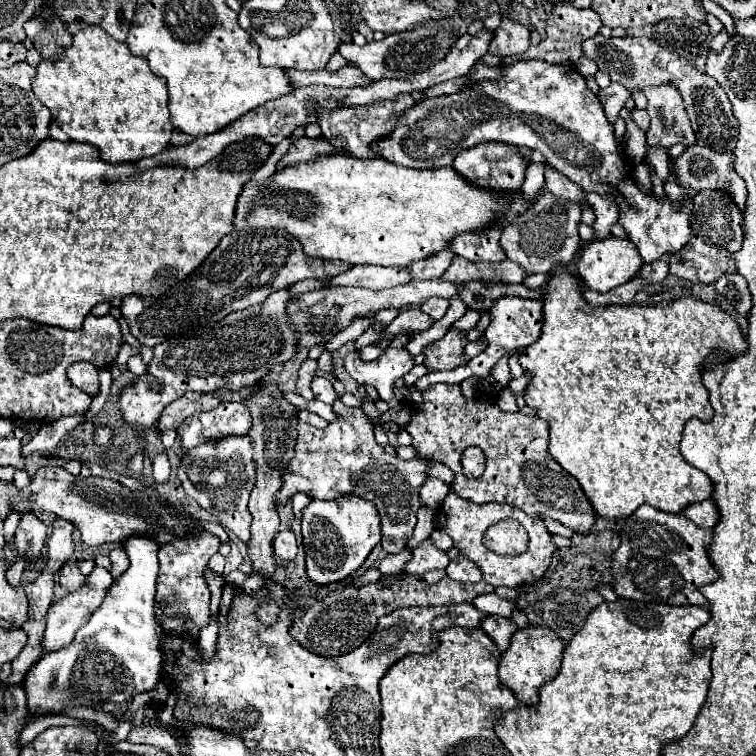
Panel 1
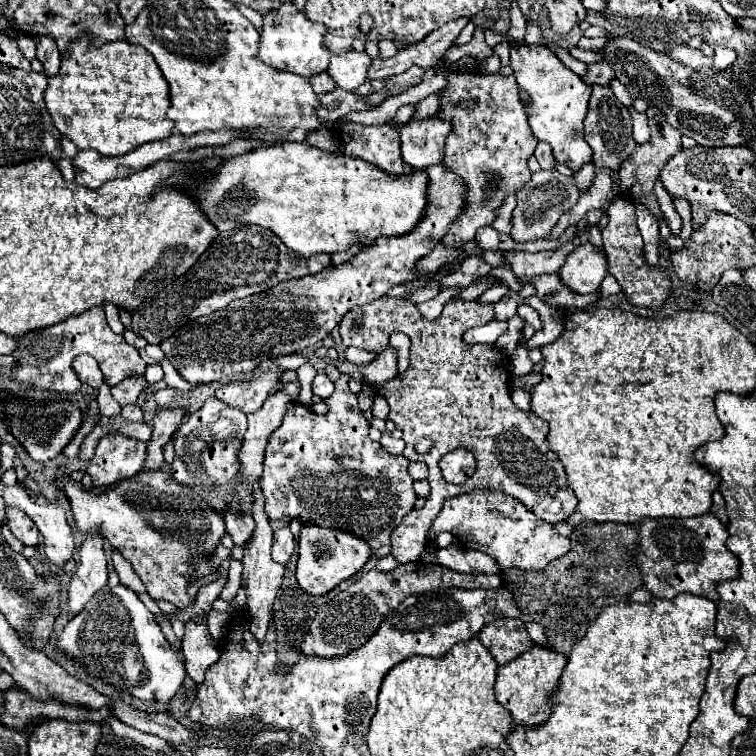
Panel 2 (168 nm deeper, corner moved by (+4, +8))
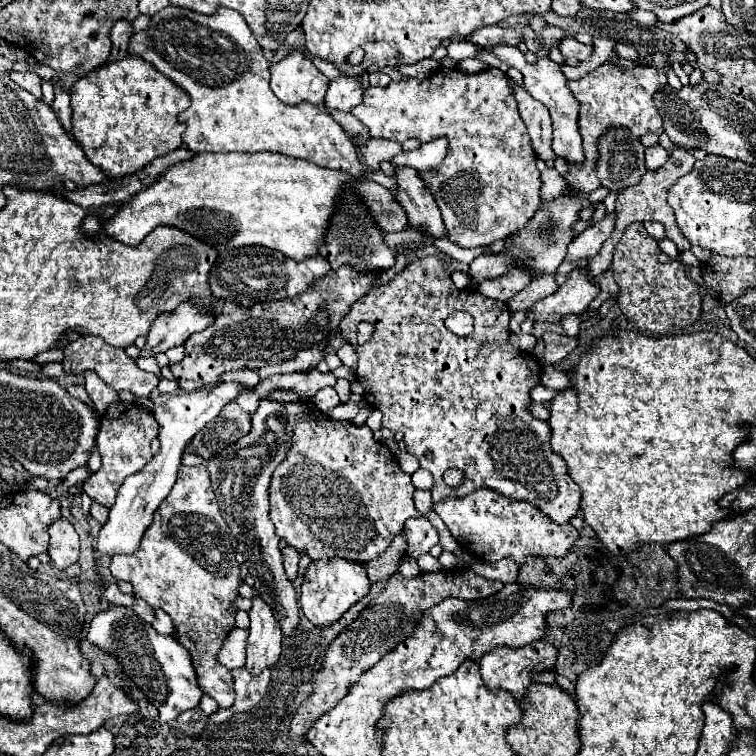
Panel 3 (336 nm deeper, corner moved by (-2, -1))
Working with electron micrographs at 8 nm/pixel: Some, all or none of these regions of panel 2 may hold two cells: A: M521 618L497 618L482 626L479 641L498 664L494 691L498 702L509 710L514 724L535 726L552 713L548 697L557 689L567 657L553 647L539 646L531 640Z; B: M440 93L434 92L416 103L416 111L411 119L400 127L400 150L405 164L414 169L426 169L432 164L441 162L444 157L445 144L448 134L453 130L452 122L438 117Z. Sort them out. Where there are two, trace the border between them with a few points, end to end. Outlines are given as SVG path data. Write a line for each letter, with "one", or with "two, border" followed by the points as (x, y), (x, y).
A: two, border (534, 643), (515, 657), (498, 665)
B: two, border (437, 113), (423, 119), (411, 118)

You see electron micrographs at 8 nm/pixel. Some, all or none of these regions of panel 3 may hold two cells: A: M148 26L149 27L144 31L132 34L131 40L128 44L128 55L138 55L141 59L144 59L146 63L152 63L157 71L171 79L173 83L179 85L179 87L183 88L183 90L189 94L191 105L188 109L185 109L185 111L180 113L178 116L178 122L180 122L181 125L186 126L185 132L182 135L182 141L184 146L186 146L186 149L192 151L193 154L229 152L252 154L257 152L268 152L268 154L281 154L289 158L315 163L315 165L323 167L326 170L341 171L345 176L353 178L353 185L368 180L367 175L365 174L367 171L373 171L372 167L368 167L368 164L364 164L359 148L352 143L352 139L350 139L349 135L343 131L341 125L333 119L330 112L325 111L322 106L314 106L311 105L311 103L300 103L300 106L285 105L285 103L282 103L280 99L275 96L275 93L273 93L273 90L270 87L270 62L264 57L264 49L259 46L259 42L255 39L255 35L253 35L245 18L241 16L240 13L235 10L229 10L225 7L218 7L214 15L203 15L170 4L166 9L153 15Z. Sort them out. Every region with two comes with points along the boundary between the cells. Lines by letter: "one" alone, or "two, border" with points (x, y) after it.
A: one

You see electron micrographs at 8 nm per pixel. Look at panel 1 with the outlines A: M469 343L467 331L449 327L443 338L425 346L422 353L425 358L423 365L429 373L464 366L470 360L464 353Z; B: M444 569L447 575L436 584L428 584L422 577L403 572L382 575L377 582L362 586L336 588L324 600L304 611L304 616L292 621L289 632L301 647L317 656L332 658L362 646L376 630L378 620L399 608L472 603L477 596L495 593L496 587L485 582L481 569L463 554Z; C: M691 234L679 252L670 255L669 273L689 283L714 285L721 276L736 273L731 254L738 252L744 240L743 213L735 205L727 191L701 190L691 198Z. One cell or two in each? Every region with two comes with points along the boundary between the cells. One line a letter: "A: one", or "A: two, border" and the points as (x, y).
A: one
B: two, border (446, 576), (448, 575), (452, 579), (464, 582), (476, 582), (482, 579)
C: one

